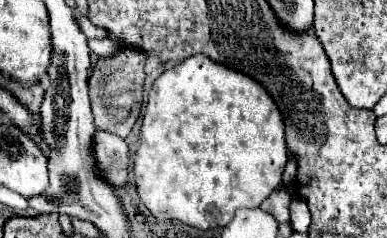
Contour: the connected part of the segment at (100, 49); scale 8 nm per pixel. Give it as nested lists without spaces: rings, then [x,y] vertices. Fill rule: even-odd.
[[[89,39],[89,51],[99,57],[105,57],[105,55],[119,53],[121,45],[115,41],[109,41],[109,39]]]

